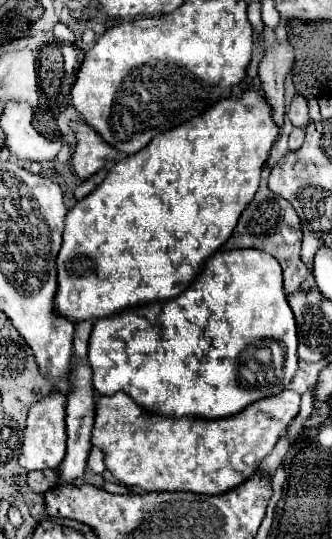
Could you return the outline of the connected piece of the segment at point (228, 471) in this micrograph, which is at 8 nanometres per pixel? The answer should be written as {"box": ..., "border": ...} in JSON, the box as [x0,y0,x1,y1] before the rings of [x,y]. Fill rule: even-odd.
{"box":[92,389,300,495],"border":[[[284,389],[284,393],[264,397],[230,417],[172,419],[148,413],[126,393],[118,391],[96,401],[92,445],[104,453],[106,469],[130,489],[222,495],[258,471],[262,459],[274,449],[276,439],[284,435],[298,411],[300,395]],[[248,457],[252,457],[252,461],[246,461]]]}

